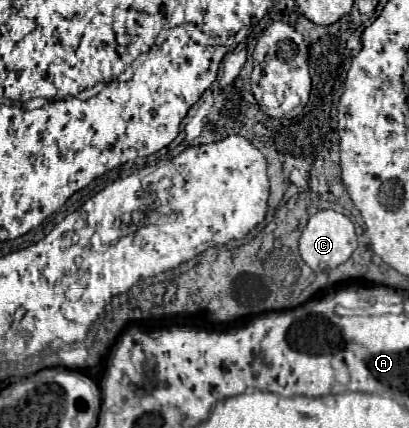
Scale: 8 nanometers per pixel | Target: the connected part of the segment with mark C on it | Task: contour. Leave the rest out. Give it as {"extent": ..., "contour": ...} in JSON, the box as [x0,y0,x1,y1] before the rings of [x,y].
{"extent":[299,210,357,272],"contour":[[[321,210],[313,214],[299,238],[301,258],[315,272],[323,272],[323,270],[343,264],[355,252],[355,248],[357,248],[357,234],[355,234],[353,222],[345,214],[335,212],[335,210]]]}

